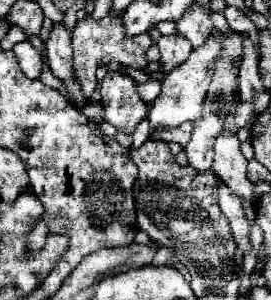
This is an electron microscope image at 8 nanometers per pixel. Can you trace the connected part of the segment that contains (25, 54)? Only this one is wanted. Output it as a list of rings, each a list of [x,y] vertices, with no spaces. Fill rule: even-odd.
[[[16,47],[18,51],[18,61],[26,77],[30,79],[40,79],[42,75],[42,59],[34,47]]]

